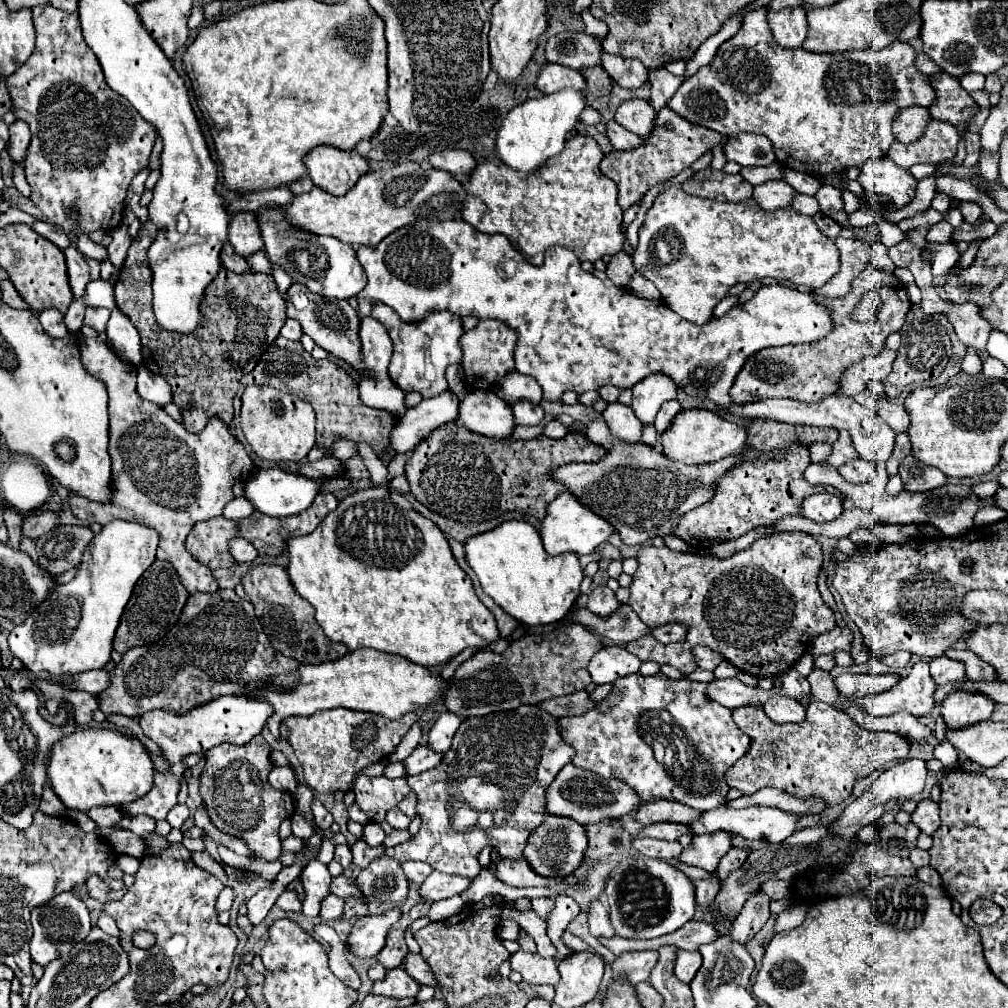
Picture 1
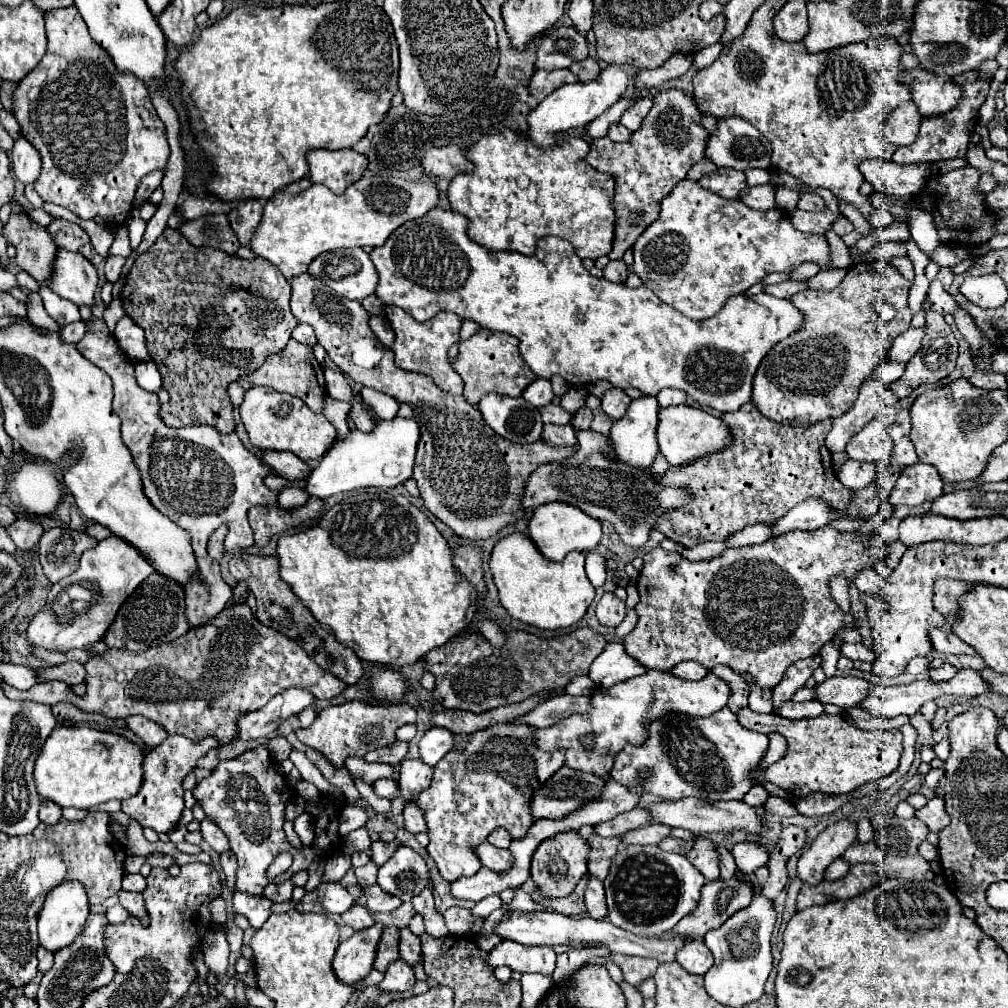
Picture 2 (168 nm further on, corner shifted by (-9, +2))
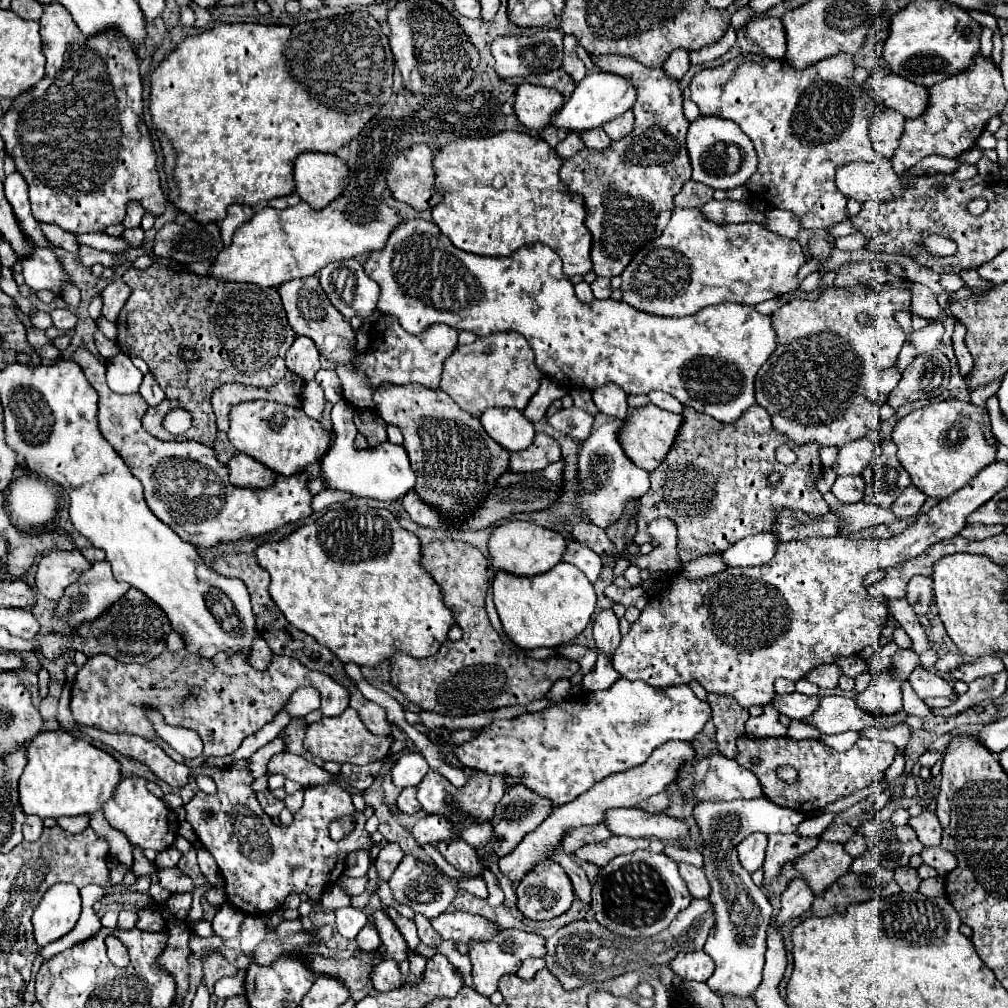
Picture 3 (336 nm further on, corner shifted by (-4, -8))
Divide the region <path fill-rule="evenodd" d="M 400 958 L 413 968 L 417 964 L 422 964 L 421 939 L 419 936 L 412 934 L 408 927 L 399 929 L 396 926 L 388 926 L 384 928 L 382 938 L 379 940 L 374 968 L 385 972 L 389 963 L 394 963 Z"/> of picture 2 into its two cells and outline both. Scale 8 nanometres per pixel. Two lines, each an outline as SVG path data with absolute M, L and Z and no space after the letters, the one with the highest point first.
M396 926L384 928L375 954L374 968L376 970L385 972L389 963L394 963L400 959L399 933L400 930Z
M403 927L399 930L400 958L413 968L417 966L417 964L422 964L423 952L420 937L412 934L408 927Z

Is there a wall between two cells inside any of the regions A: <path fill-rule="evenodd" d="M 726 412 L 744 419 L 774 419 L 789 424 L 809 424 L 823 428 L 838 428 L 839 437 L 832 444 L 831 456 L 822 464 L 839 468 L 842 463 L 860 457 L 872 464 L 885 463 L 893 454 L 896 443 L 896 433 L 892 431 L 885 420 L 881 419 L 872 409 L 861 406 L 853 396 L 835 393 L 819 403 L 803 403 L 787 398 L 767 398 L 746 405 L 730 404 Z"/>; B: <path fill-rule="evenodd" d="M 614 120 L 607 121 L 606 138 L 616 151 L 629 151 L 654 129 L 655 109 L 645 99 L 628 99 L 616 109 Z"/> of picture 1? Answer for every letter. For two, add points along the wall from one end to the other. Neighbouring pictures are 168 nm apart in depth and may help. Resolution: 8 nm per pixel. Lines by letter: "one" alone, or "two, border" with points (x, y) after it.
A: two, border (838, 428), (843, 427), (848, 432), (851, 437), (852, 447), (858, 455)
B: two, border (614, 120), (629, 130), (643, 138)

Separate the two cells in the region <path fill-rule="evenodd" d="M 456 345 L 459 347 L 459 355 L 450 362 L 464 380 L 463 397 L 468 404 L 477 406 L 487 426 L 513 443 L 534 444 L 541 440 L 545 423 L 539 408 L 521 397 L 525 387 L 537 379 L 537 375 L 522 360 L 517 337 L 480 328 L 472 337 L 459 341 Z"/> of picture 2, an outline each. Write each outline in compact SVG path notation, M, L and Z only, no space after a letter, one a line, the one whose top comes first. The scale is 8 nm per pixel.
M480 328L472 337L459 341L456 345L459 347L459 355L450 362L455 372L464 380L463 397L472 406L477 406L480 398L487 393L521 397L525 387L537 379L537 375L522 360L520 341L508 333Z
M487 393L480 398L477 409L483 421L503 439L517 444L534 444L541 440L544 422L539 408L523 397Z

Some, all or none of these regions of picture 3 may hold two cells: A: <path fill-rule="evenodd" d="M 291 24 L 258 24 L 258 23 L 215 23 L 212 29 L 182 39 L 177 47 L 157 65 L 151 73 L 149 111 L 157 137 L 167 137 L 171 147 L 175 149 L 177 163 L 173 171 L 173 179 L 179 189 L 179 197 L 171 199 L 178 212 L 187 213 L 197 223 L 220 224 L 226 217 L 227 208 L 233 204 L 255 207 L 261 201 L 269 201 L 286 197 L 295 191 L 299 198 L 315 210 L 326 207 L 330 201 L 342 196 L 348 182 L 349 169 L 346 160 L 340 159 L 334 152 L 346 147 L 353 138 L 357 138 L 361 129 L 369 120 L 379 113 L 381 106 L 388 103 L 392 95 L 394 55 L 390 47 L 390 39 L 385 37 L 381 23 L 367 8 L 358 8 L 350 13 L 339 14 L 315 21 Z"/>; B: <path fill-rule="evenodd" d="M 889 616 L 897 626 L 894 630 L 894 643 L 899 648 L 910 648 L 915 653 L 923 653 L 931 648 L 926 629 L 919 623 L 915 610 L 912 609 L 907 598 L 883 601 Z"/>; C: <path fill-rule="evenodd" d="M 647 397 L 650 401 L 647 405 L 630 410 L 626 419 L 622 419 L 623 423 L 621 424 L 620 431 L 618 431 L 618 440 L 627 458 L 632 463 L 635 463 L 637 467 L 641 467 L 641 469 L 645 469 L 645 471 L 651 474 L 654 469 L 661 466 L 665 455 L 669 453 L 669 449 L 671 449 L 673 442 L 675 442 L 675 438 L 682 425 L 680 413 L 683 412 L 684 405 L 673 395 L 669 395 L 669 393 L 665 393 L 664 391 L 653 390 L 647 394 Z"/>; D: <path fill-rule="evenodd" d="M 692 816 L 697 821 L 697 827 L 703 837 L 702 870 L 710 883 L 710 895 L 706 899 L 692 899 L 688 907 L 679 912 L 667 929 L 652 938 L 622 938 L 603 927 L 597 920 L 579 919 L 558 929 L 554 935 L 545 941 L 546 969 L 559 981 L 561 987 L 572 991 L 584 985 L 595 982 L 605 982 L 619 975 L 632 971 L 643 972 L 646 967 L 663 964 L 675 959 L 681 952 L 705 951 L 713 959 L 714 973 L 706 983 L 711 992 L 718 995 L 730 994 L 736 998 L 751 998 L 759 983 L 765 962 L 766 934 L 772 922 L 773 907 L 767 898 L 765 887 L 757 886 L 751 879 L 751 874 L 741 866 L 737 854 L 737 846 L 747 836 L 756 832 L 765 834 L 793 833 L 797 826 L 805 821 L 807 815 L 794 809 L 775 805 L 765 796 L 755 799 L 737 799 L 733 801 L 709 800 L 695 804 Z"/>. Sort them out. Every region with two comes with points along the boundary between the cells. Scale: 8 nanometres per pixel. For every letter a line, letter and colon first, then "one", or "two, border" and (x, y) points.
A: two, border (333, 153), (326, 151), (301, 152), (292, 161), (294, 190)
B: two, border (897, 625), (909, 637), (914, 649)
C: two, border (649, 402), (664, 408), (679, 414)
D: two, border (708, 898), (708, 903), (714, 914), (714, 922), (704, 940), (702, 950)

